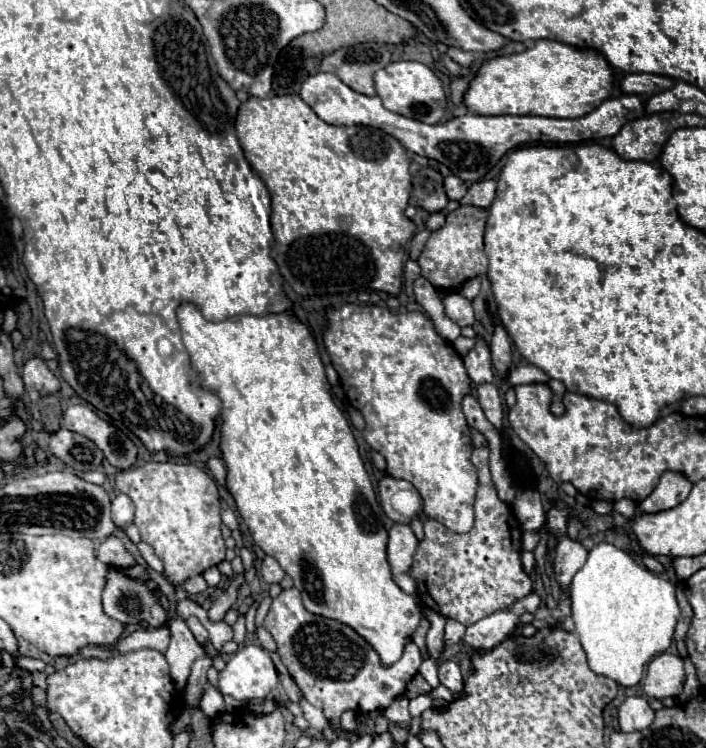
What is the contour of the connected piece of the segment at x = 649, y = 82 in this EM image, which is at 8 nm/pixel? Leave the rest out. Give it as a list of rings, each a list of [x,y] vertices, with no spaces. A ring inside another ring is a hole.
[[[629,73],[621,81],[621,89],[625,93],[647,95],[647,97],[657,95],[657,93],[663,93],[663,91],[671,89],[673,85],[675,85],[675,81],[671,77],[653,75],[653,73]]]

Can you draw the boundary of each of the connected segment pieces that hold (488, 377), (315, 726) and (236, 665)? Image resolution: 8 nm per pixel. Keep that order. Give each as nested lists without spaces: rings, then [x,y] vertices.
[[[477,337],[477,345],[463,357],[465,369],[475,385],[491,383],[493,381],[493,363],[491,363],[491,353],[489,347],[483,339]]]
[[[301,699],[301,703],[299,703],[299,705],[301,705],[303,715],[305,715],[305,719],[309,721],[311,729],[313,729],[313,731],[323,731],[323,727],[327,725],[327,719],[325,719],[323,709],[319,709],[319,707],[311,705],[311,703],[307,703],[305,699]]]
[[[245,645],[237,653],[231,655],[227,667],[219,673],[219,689],[225,695],[235,697],[237,701],[243,699],[265,699],[279,683],[279,675],[275,669],[275,663],[271,659],[271,653],[263,649],[261,645]]]

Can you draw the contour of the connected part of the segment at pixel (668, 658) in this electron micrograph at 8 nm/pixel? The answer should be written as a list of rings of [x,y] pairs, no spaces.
[[[659,653],[651,659],[643,683],[643,691],[649,697],[663,699],[663,697],[677,697],[683,691],[685,669],[683,659],[673,653]]]

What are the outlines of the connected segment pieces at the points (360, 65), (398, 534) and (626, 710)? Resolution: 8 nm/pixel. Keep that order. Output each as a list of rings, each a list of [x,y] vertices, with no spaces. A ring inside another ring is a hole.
[[[369,41],[337,49],[321,61],[321,69],[337,75],[345,85],[363,95],[375,95],[373,75],[389,63],[389,49],[385,45],[375,45],[373,41]]]
[[[395,523],[389,529],[389,541],[387,541],[387,559],[391,565],[393,581],[409,595],[415,595],[415,581],[407,575],[407,569],[413,563],[413,553],[417,549],[417,537],[411,531],[409,525]]]
[[[627,697],[619,707],[621,731],[641,731],[647,729],[655,719],[655,711],[649,707],[645,697]]]

